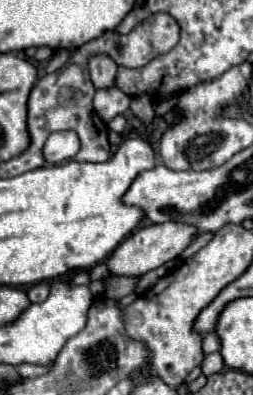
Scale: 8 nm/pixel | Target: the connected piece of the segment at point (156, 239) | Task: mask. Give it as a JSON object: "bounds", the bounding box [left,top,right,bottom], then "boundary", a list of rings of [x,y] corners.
{"bounds":[106,224,194,278],"boundary":[[[154,224],[136,230],[130,234],[106,260],[106,266],[110,274],[114,276],[128,276],[128,278],[140,278],[146,272],[160,268],[168,260],[174,260],[180,256],[180,252],[194,240],[194,228],[186,224]]]}

